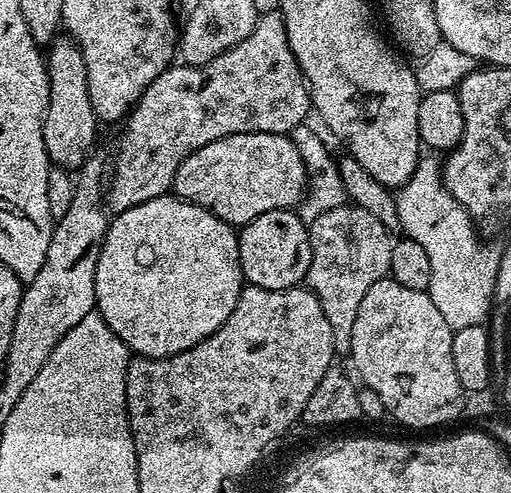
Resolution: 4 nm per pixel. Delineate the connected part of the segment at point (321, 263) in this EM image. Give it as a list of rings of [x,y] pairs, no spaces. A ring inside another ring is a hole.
[[[345,204],[314,219],[308,239],[312,245],[312,259],[306,279],[307,289],[316,293],[322,312],[326,312],[326,320],[330,320],[335,353],[347,355],[362,296],[370,292],[375,282],[389,277],[393,235],[366,208]]]

